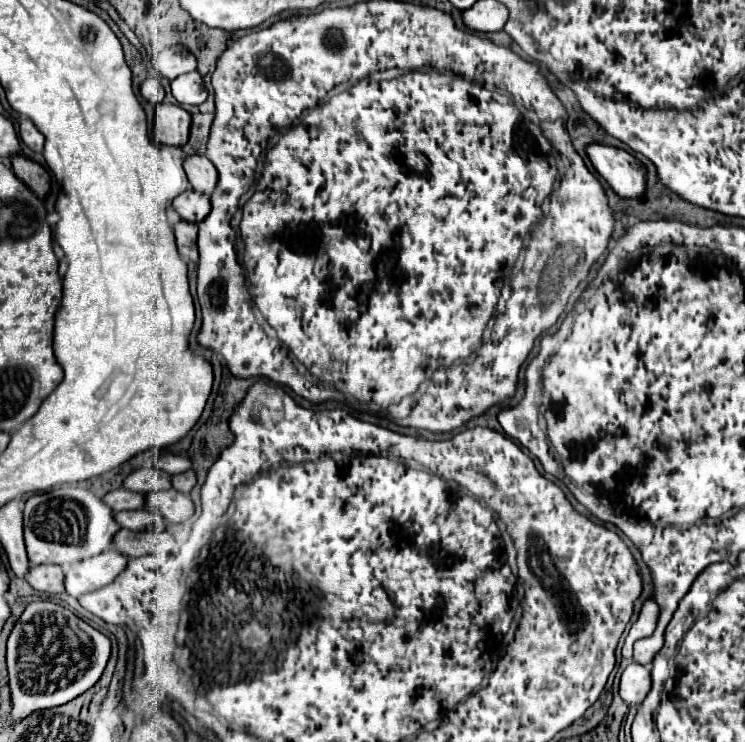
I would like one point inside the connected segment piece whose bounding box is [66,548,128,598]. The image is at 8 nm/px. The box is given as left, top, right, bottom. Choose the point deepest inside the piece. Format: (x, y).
(91, 574)

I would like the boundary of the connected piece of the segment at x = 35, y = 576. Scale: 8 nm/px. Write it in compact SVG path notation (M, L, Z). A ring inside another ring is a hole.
M34 566L28 572L28 584L38 592L60 594L64 590L64 570L60 566Z

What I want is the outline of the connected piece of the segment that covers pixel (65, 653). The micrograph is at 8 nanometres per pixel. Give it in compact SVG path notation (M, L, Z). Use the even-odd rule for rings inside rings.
M32 602L18 618L8 644L6 666L10 686L8 722L16 724L34 712L62 706L90 690L110 658L110 640L54 602Z

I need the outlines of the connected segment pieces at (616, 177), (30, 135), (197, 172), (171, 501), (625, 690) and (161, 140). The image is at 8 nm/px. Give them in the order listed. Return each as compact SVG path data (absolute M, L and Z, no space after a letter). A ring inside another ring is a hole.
M590 144L586 148L598 174L622 198L640 198L646 192L646 166L626 150Z
M22 118L18 130L20 130L20 138L22 138L22 142L24 142L30 150L34 150L34 152L42 152L42 148L44 148L44 136L42 136L42 132L34 126L32 120Z
M192 154L184 156L184 170L188 174L190 186L198 192L210 194L216 188L216 168L204 154Z
M170 488L166 492L146 494L146 510L162 514L170 524L180 524L194 514L194 502L190 500L188 494Z
M632 662L622 672L622 678L620 678L620 698L626 704L636 704L638 706L646 698L646 694L650 692L650 684L652 684L650 672L644 666Z
M158 104L154 120L154 142L166 146L184 146L190 134L190 114L174 104Z

